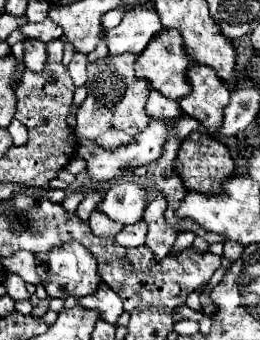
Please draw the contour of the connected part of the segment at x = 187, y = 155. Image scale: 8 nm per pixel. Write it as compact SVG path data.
M192 132L182 140L182 146L174 162L174 172L182 178L186 190L202 192L202 194L218 194L222 190L222 182L232 174L232 170L234 170L234 162L230 150L214 136L200 134L200 132Z

